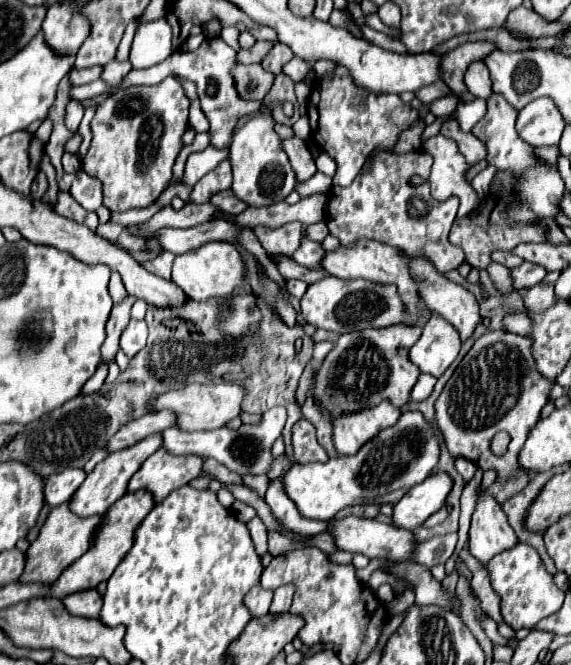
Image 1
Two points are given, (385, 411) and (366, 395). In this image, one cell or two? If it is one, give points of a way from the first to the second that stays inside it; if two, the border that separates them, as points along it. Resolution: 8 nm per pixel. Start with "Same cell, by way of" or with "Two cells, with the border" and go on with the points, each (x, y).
Two cells, with the border (331, 419), (341, 413), (352, 413), (373, 408), (384, 400), (391, 400), (393, 405), (401, 408)

